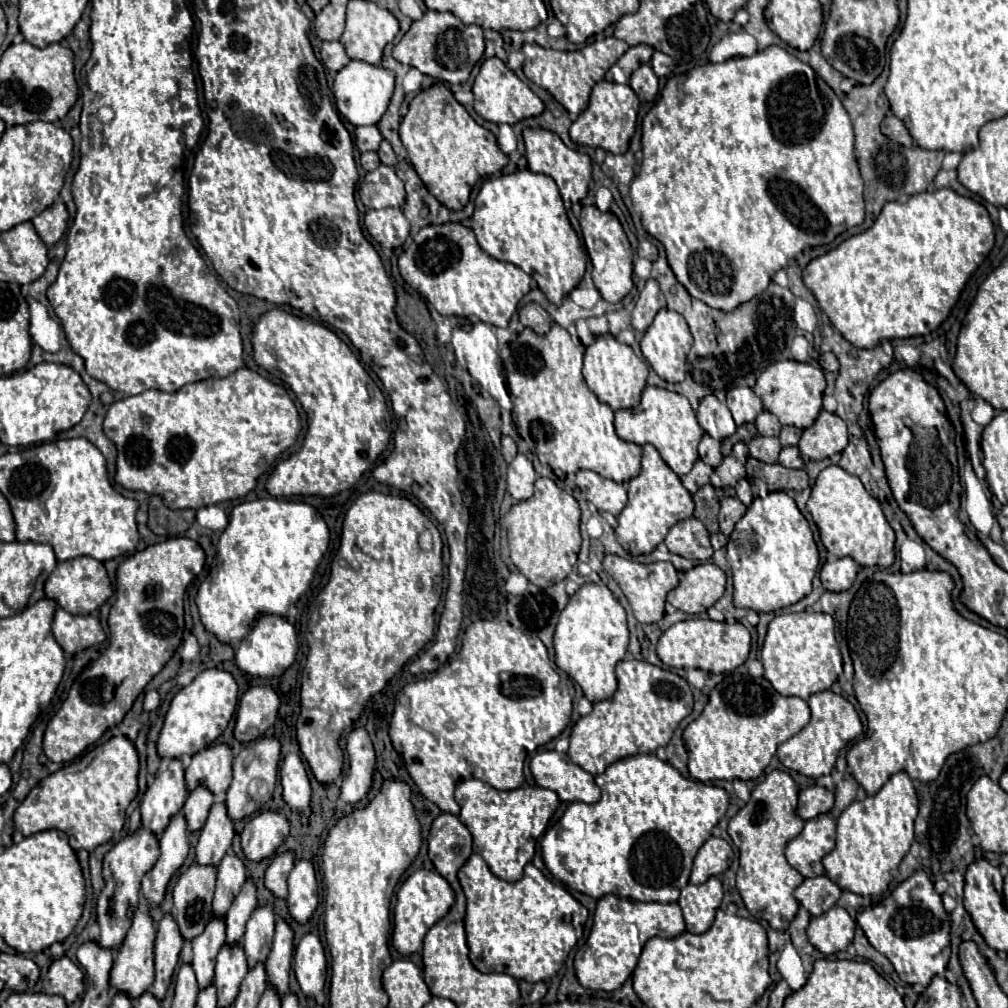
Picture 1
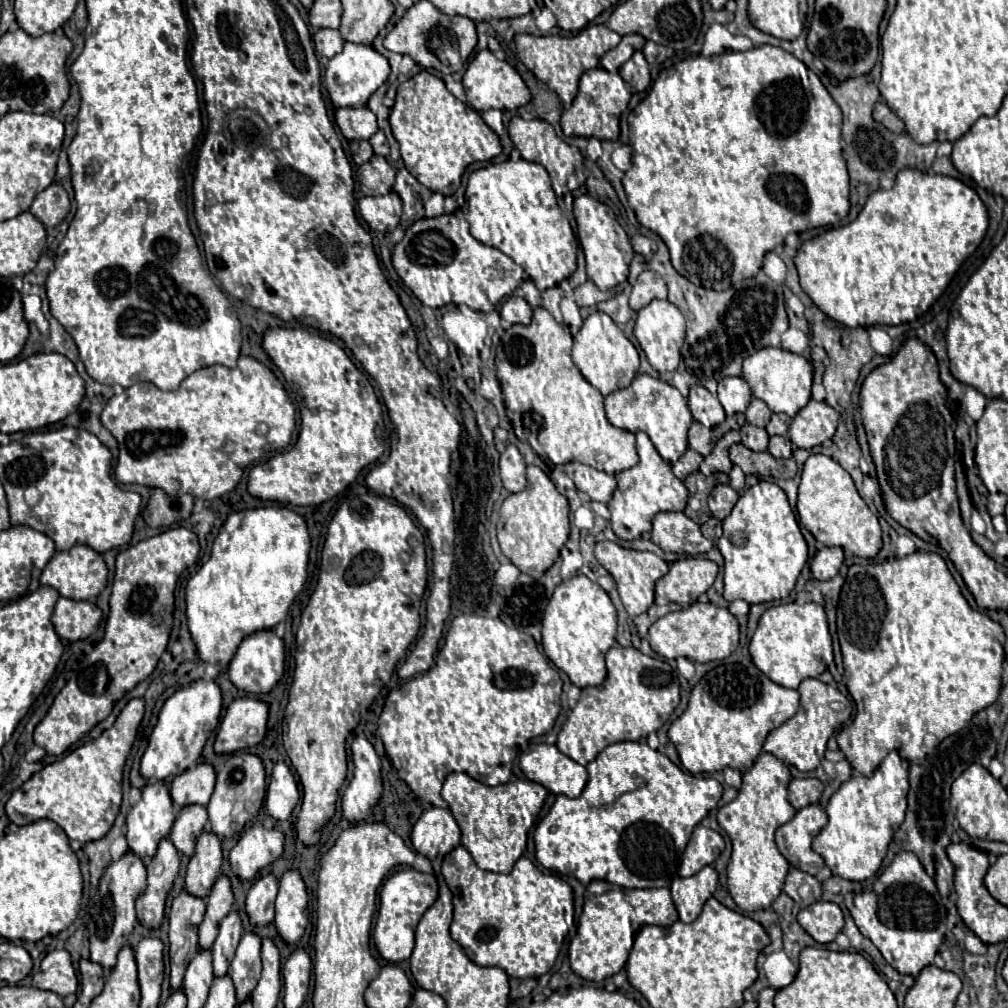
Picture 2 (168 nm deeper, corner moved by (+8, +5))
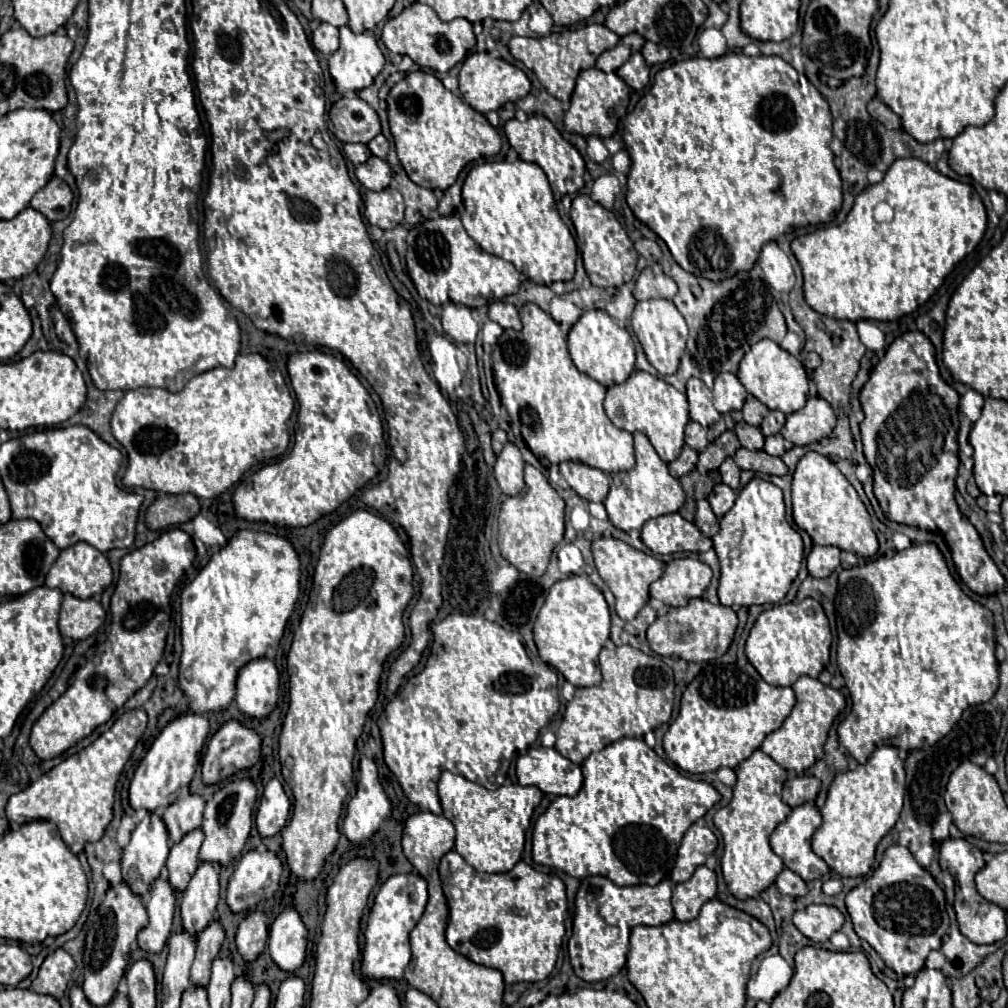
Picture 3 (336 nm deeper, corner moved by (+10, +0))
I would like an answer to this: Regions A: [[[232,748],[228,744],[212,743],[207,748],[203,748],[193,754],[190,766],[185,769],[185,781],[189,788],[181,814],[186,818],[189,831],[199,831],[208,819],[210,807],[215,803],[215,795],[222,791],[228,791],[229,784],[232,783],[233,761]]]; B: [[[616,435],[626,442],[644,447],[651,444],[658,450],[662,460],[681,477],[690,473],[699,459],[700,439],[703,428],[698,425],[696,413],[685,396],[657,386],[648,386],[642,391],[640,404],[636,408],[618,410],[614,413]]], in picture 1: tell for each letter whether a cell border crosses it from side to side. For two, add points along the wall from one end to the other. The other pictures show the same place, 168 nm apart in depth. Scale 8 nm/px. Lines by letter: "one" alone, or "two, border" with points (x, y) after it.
A: two, border (189, 791), (199, 783), (203, 783), (215, 794)
B: one

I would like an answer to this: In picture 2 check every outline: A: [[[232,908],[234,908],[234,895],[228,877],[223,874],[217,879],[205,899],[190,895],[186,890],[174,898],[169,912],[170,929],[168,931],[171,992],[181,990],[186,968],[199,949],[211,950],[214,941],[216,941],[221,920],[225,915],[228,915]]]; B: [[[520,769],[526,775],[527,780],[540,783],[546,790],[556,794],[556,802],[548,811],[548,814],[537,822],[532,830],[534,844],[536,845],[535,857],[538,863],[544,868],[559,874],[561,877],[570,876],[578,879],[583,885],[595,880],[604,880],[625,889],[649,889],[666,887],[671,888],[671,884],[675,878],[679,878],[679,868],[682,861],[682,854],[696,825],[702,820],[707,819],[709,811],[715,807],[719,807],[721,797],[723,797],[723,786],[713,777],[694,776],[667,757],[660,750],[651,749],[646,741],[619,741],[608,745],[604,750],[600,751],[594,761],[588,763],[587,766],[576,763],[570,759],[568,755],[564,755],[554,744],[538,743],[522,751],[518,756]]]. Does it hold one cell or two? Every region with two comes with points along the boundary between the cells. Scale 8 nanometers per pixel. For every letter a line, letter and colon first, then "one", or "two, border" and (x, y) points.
A: two, border (205, 899), (203, 920), (199, 924), (197, 932), (197, 946), (199, 948)
B: two, border (586, 766), (587, 780), (579, 795), (570, 797), (560, 793), (556, 796)

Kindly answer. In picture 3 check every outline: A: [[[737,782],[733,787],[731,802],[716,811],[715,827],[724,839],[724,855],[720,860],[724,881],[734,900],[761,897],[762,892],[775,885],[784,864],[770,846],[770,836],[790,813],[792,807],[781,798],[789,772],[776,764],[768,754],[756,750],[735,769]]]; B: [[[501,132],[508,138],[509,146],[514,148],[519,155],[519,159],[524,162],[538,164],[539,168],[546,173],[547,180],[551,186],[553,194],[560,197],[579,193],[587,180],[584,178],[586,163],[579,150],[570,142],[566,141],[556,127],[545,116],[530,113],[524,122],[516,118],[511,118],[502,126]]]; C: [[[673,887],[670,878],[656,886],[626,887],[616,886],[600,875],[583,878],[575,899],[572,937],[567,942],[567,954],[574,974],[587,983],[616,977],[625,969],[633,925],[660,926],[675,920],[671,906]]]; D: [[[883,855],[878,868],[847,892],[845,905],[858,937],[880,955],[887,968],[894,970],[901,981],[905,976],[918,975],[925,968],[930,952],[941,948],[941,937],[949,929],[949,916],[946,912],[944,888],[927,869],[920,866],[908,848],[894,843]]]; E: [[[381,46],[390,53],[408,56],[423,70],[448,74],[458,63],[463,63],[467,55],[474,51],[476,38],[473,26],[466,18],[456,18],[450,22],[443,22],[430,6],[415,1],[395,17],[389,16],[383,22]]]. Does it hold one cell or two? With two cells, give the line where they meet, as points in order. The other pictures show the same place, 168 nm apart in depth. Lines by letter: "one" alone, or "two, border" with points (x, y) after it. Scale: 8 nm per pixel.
A: one
B: one
C: one
D: one
E: one

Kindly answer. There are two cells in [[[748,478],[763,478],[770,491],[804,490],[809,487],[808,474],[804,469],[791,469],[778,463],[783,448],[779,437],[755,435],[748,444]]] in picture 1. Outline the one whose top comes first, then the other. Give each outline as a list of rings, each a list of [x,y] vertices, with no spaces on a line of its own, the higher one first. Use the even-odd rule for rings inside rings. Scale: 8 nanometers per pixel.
[[[755,435],[748,444],[749,457],[758,461],[776,464],[778,463],[779,454],[783,448],[780,445],[779,437],[764,437]]]
[[[749,457],[748,478],[763,478],[770,491],[804,490],[809,487],[808,474],[804,469],[791,469],[779,463],[768,464]]]

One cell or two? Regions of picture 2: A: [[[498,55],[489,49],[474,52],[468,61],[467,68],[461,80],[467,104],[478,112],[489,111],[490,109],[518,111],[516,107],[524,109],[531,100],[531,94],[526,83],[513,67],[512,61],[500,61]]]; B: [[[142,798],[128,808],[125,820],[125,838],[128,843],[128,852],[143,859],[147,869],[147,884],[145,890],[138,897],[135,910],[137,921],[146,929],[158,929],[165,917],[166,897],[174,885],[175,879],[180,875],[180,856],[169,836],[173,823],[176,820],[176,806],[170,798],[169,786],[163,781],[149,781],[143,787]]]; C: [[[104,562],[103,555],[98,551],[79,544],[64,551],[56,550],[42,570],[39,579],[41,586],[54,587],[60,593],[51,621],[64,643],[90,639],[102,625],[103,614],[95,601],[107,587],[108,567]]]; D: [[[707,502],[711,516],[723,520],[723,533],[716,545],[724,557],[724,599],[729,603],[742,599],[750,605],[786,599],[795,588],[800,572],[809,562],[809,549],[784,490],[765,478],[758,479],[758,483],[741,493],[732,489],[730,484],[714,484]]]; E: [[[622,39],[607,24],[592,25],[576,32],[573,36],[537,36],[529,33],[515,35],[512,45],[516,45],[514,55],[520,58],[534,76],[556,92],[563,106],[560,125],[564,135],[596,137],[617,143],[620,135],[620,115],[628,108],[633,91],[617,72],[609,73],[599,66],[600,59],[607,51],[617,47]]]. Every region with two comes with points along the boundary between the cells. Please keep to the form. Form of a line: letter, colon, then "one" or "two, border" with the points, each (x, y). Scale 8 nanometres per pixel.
A: one
B: two, border (168, 838), (164, 838), (158, 844), (153, 855), (143, 860)
C: two, border (60, 596), (76, 600), (92, 600), (94, 602)
D: two, border (740, 493), (737, 501), (723, 520)
E: two, border (599, 66), (588, 68), (579, 77), (575, 97), (570, 105), (563, 110)

